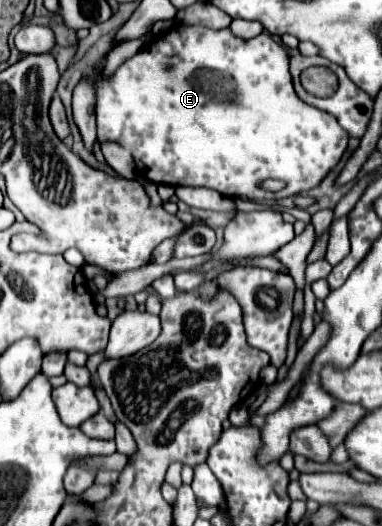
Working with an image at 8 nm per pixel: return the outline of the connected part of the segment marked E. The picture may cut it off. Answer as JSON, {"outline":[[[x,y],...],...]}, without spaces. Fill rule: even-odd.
{"outline":[[[177,22],[175,28],[125,60],[111,76],[105,76],[103,70],[95,76],[97,140],[127,148],[133,154],[137,174],[155,184],[203,186],[229,198],[257,202],[279,200],[315,188],[341,160],[349,142],[331,114],[299,100],[289,74],[289,56],[267,32],[243,40],[229,28],[211,30]],[[267,178],[285,182],[285,188],[279,192],[261,190],[259,182]]]}

